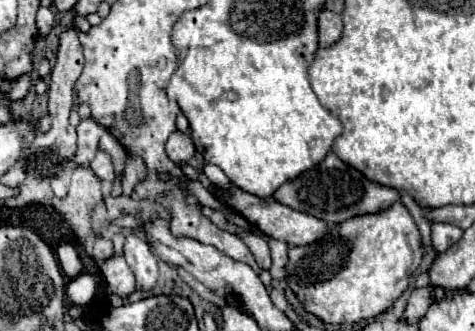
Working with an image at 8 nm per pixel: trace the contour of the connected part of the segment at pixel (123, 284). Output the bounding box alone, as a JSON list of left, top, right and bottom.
[100,257,136,299]

